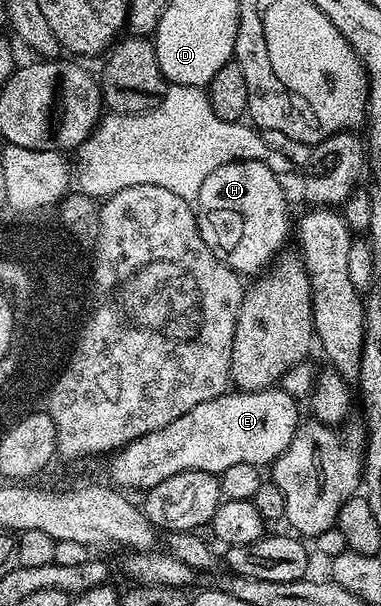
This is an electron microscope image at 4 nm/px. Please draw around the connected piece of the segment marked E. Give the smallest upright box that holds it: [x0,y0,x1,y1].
[107,389,300,489]

